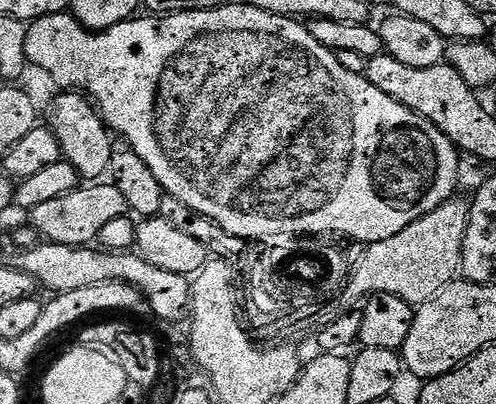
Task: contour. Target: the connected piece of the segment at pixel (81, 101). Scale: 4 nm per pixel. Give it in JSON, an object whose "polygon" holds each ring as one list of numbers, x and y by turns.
{"polygon":[[63,90,58,94,60,96,47,108,45,124,57,138,63,159,70,162,84,181,95,182,106,177,111,167,113,136,103,123,98,107,78,90]]}

